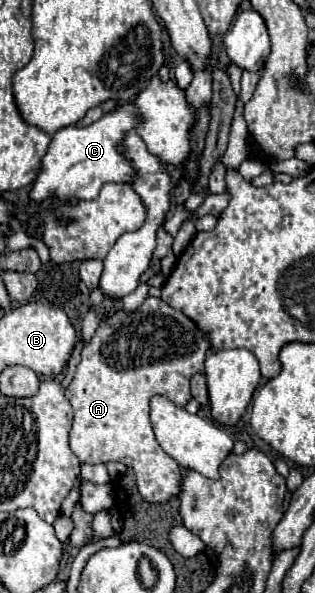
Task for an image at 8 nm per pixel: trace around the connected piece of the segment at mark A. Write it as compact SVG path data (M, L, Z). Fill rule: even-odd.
M151 297L133 313L117 311L109 319L101 321L93 335L93 341L83 347L81 363L77 365L75 377L65 391L65 397L69 399L75 413L69 433L71 451L79 457L81 463L121 461L123 465L129 465L135 471L139 493L151 503L165 503L171 495L177 495L181 467L161 449L161 445L153 437L153 429L149 423L149 399L153 395L165 395L175 405L185 407L185 403L191 399L189 377L203 371L207 353L209 343L205 341L197 325L187 319L179 309L169 307L161 299Z

